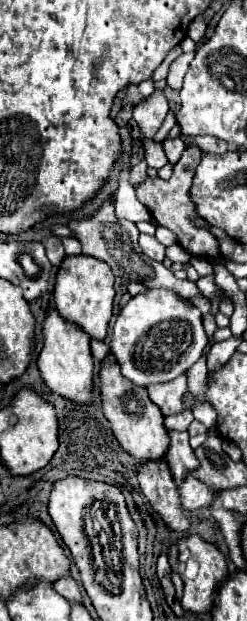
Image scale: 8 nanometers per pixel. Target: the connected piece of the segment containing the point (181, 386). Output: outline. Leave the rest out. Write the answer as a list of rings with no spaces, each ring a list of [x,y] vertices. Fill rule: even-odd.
[[[187,376],[175,378],[175,382],[167,382],[161,386],[149,386],[147,388],[149,398],[153,404],[157,404],[163,412],[163,416],[177,414],[185,410],[185,394],[187,394]]]

